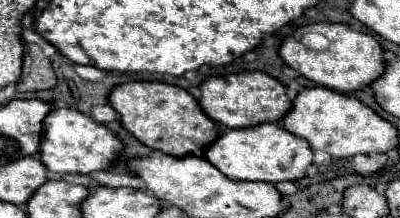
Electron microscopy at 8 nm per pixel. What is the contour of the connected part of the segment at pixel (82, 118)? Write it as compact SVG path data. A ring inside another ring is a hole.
M56 109L46 115L42 121L42 137L40 137L40 161L44 167L58 175L68 173L92 173L106 169L118 155L122 143L118 137L106 129L104 125L96 123L88 115L74 111L74 109Z

